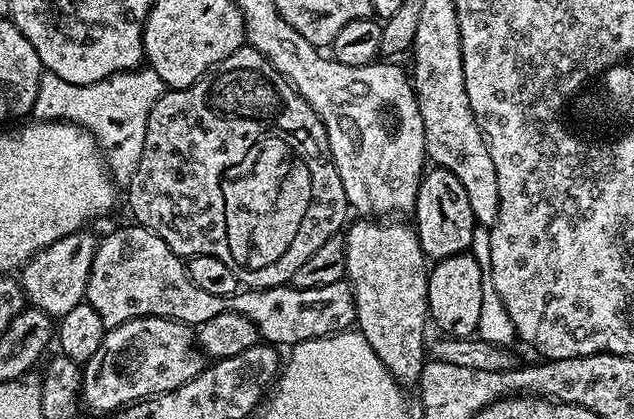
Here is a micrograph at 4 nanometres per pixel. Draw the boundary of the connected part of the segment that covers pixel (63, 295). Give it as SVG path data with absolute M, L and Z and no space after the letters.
M87 232L71 233L40 253L34 253L18 274L17 280L23 286L24 298L53 319L61 318L65 311L73 311L73 307L84 304L97 244L97 237Z

